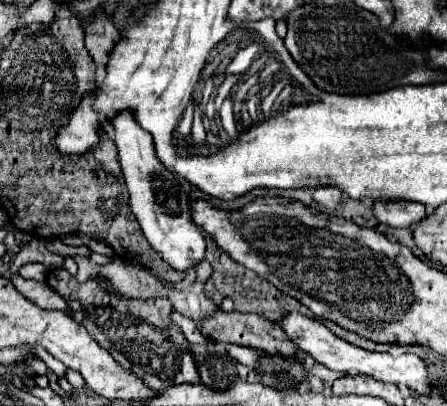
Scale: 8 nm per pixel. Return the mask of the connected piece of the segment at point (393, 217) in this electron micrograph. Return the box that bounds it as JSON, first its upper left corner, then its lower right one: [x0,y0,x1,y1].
[373,205,427,229]

